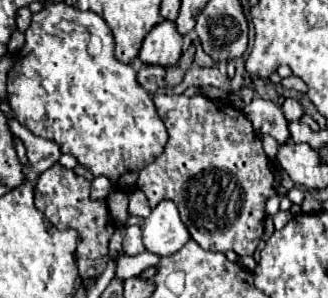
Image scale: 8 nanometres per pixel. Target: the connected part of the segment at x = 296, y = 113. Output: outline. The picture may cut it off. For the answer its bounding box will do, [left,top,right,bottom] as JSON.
[281,99,303,121]

